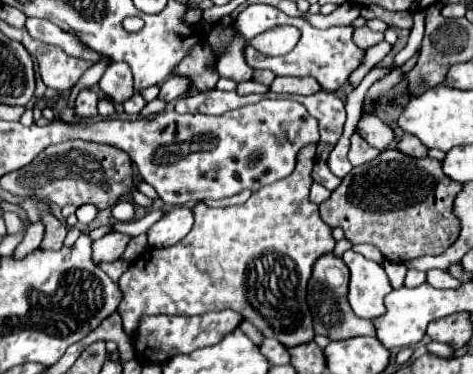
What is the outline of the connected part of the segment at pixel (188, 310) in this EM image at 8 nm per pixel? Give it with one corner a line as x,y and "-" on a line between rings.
306,144
300,152
298,152
298,162
296,162
296,168
290,176
278,180
276,184
270,184
270,186
264,186
260,190
256,190
250,200
246,204
238,204
238,206
228,206
228,208
208,208
204,206
202,202
196,204
192,208
194,213
194,224
190,234
180,240
178,244
174,246
168,246
168,248
148,248
144,252
144,256
140,256
138,262
132,262
128,272
120,276
118,280
118,286
122,290
122,302
118,306
118,314
122,316
122,324
124,328
136,328
136,324
140,324
142,316
146,314
182,314
182,316
194,316
194,314
206,314
210,310
234,310
234,312
240,312
240,316
244,316
246,322
254,324
264,338
276,338
280,340
280,344
286,344
286,348
292,348
292,346
298,346
298,344
306,344
306,342
312,342
314,340
314,324
312,324
312,314
310,314
310,308
306,306
306,284
308,284
308,278
312,274
312,266
314,262
326,254
326,252
332,252
334,246
336,246
336,240
332,238
332,228
328,224
324,224
320,220
320,212
318,212
318,206
314,202
310,202
309,191
313,183
310,178
310,172
312,172
313,166
316,160
316,144

